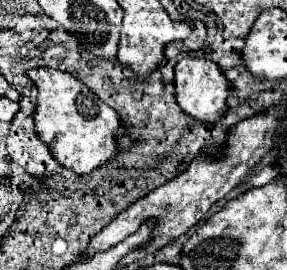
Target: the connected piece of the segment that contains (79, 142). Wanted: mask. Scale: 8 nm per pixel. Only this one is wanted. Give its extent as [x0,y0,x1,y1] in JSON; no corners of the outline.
[28,67,122,175]

